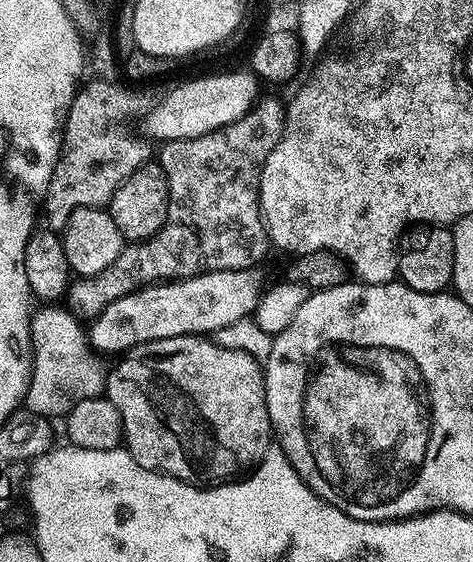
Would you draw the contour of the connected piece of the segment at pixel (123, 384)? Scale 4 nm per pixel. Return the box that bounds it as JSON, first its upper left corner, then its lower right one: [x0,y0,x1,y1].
[104,335,272,481]

